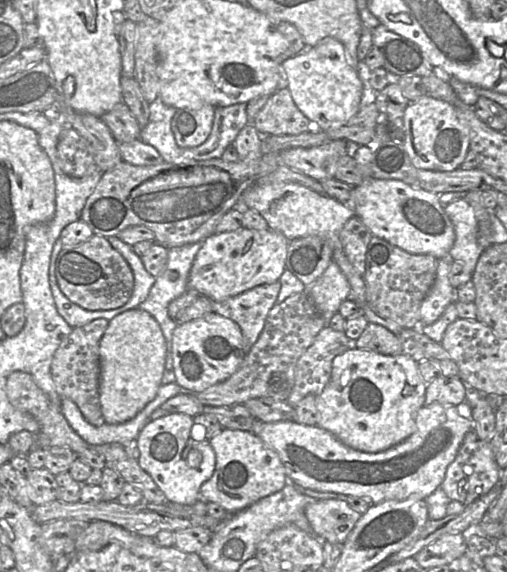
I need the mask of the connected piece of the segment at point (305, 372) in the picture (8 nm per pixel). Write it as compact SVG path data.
M325 326L295 366L293 390L286 400L295 407L305 396L321 394L330 382L333 359L353 347L345 332Z

